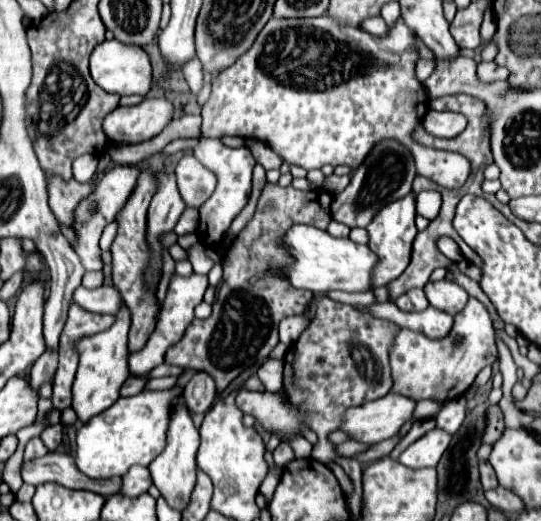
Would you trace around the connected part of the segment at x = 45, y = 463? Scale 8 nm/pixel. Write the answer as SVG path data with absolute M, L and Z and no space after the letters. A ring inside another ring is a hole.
M47 453L45 457L33 459L29 463L23 463L21 475L23 481L29 485L43 485L43 483L61 483L69 489L85 489L99 493L103 497L109 497L113 493L121 491L121 479L89 479L81 471L73 469L73 455L61 455L61 453Z

